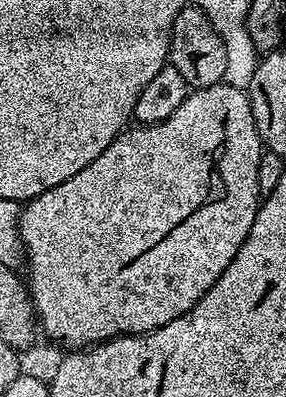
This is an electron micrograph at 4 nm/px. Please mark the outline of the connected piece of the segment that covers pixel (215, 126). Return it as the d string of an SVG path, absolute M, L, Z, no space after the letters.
M224 83L218 85L194 88L175 107L167 119L154 125L138 124L136 127L126 128L114 141L109 144L83 171L75 171L71 179L63 179L51 191L43 191L43 195L32 197L20 210L17 227L20 242L23 246L23 257L29 260L29 277L27 273L27 288L33 299L33 308L37 314L37 323L42 334L45 333L53 341L61 345L69 345L70 350L76 351L91 345L99 345L109 341L112 337L134 337L140 333L154 333L159 327L171 323L171 319L179 319L227 271L227 263L235 259L239 247L243 247L243 239L251 231L255 223L257 206L261 204L263 195L259 191L259 159L263 152L261 136L255 127L255 115L251 115L249 95L244 89L236 89Z

